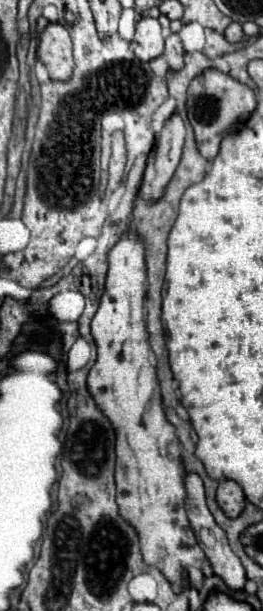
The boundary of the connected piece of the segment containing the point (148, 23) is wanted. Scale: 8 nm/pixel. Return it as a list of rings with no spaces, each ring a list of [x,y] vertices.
[[[142,17],[136,25],[136,37],[132,49],[140,61],[152,61],[164,51],[164,37],[158,19]]]

